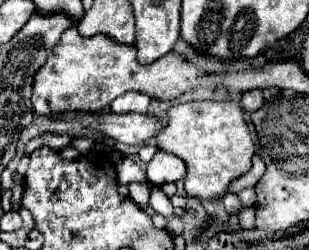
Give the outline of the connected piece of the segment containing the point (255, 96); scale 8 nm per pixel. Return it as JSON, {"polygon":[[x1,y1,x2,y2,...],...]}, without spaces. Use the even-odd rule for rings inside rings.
{"polygon":[[249,90,243,94,243,110,245,112,255,112,263,106,263,94,261,90]]}

